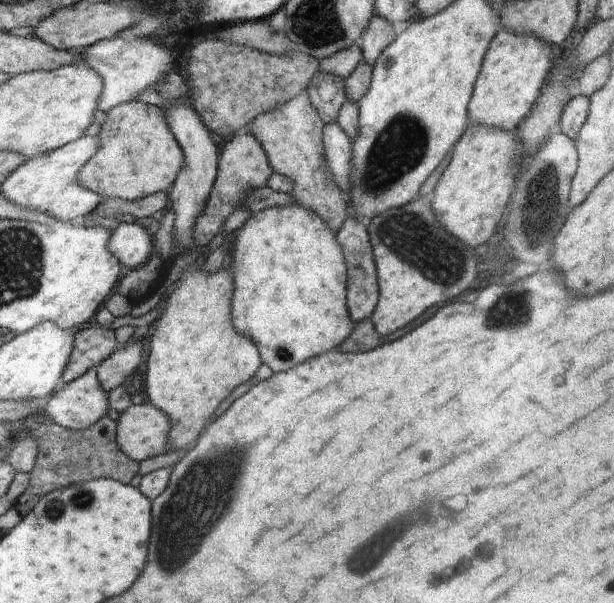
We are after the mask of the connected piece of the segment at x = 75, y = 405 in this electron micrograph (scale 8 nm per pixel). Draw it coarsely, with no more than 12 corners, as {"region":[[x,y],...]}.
{"region":[[90,369],[59,385],[43,407],[59,426],[92,427],[110,409]]}

